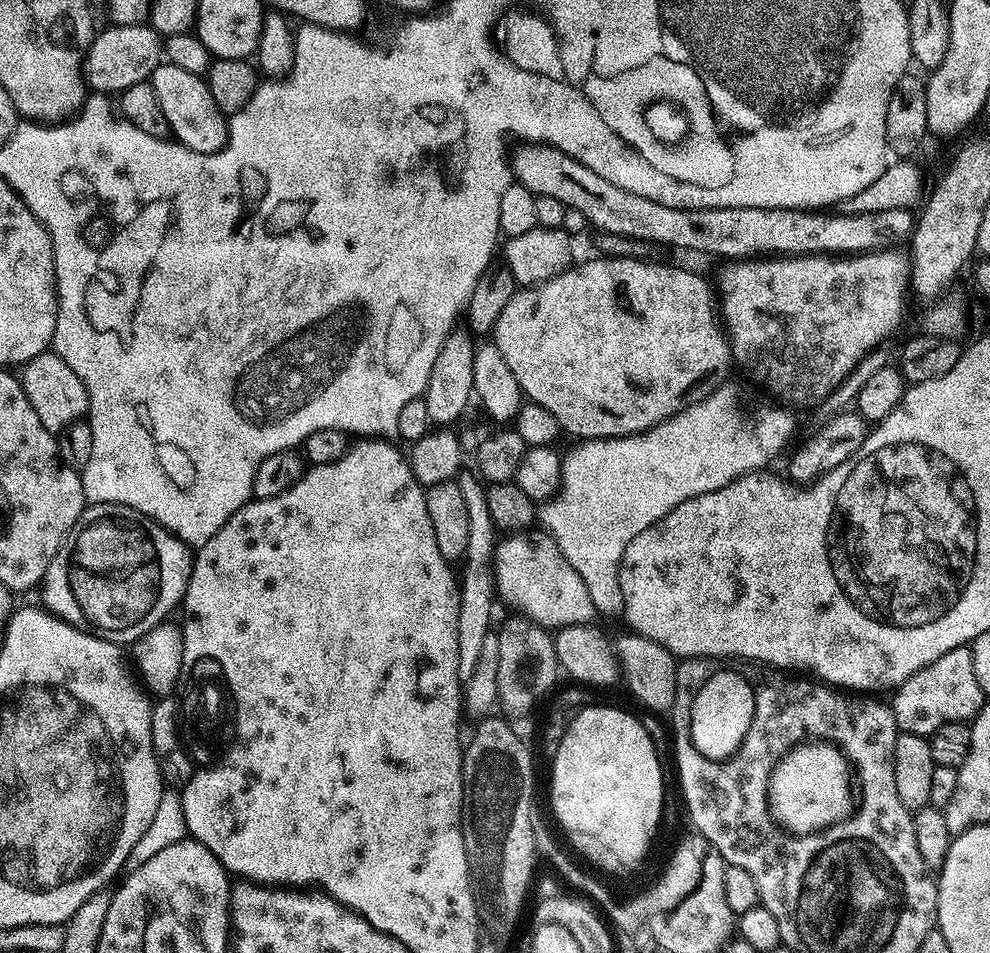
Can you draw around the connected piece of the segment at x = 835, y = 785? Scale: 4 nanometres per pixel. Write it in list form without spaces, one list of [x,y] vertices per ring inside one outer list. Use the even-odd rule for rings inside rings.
[[[808,748],[796,752],[788,760],[790,762],[786,762],[784,766],[777,764],[768,788],[768,795],[776,804],[778,814],[784,816],[782,820],[798,830],[808,830],[816,824],[832,820],[846,800],[844,766],[836,752],[828,748]]]

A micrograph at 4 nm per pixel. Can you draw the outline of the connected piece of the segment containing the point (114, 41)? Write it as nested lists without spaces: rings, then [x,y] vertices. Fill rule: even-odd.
[[[147,23],[134,26],[108,26],[105,29],[93,37],[92,44],[85,53],[82,67],[85,83],[100,94],[119,94],[130,86],[145,83],[154,69],[162,63],[160,33]]]

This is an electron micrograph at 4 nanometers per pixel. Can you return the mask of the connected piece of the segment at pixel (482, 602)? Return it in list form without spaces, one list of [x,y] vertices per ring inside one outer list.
[[[461,471],[458,483],[462,490],[462,498],[466,498],[466,514],[470,518],[470,535],[466,542],[466,550],[462,557],[464,573],[458,576],[460,592],[460,609],[458,610],[458,662],[460,663],[461,681],[470,678],[475,662],[481,653],[482,641],[492,624],[492,600],[497,599],[496,578],[493,572],[493,560],[498,543],[498,529],[491,520],[487,509],[487,494],[481,477],[475,471]]]

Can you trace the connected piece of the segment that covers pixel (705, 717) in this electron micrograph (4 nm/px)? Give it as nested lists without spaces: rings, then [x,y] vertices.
[[[717,670],[714,677],[707,680],[694,698],[690,720],[692,745],[710,760],[726,761],[738,747],[736,724],[747,726],[752,721],[755,705],[755,687],[752,682],[749,683],[742,675],[732,670]]]

